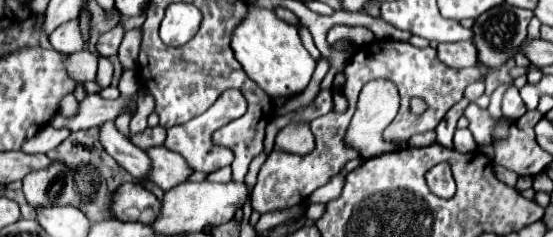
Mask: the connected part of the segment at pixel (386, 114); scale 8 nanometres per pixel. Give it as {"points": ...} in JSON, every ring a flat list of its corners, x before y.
{"points":[[370,81,360,91,360,99,358,99,356,113,352,117,346,141,356,145,364,159,372,159,372,157,378,157,378,155,384,155,384,153,390,153,390,151,398,151,400,147,396,143,384,141,382,129,384,129,384,125,392,122,398,113,399,106,400,97,397,87,392,87,390,81]]}

